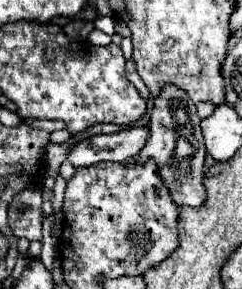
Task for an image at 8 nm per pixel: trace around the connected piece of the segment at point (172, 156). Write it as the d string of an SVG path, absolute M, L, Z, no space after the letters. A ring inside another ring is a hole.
M165 85L161 95L155 99L149 117L151 117L149 119L151 137L149 137L147 145L141 149L137 161L147 163L149 159L153 159L157 163L161 181L169 189L169 195L171 195L175 205L179 205L179 207L181 205L201 207L205 203L203 177L205 177L205 155L207 155L207 151L205 151L205 143L203 143L203 135L201 135L201 127L199 127L201 119L197 115L195 103L189 101L185 91L179 91L177 87ZM179 109L183 109L185 115L189 117L189 125L179 123L179 119L175 117L175 113Z

